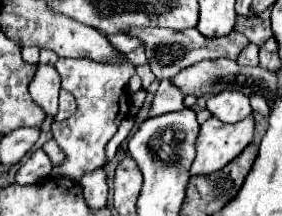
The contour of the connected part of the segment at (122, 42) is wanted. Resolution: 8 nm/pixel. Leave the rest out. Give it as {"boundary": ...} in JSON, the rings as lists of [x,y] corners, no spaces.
{"boundary":[[[119,33],[119,35],[105,35],[105,37],[107,37],[107,41],[109,41],[117,51],[121,51],[121,53],[129,53],[129,51],[133,51],[135,47],[139,47],[139,39],[127,37],[127,35],[123,35],[123,33]]]}

